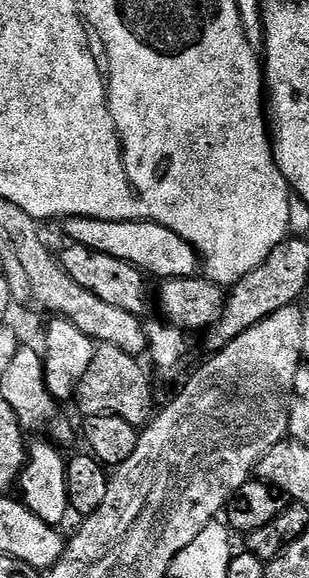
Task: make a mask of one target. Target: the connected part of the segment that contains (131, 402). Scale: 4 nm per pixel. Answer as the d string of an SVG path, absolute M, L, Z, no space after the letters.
M97 344L92 350L92 362L74 390L74 402L84 417L98 415L118 415L126 423L143 427L152 420L152 381L148 373L139 365L135 356L127 354L118 346Z

